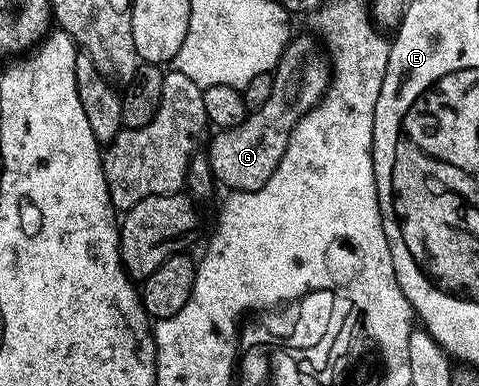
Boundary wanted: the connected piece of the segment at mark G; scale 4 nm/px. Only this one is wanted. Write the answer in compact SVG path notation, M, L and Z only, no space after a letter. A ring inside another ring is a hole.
M291 37L273 71L272 96L264 108L247 113L246 122L231 130L215 133L210 142L210 172L215 183L223 182L230 192L249 192L264 188L276 172L276 164L288 148L288 140L299 120L317 106L330 87L332 62L314 47L315 39Z

